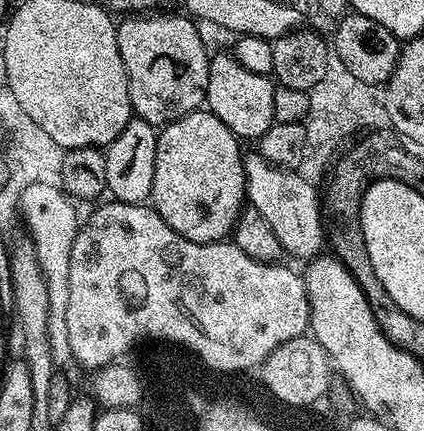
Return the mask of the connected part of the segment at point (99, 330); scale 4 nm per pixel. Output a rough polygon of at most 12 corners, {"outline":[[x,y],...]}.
{"outline":[[104,201],[69,260],[66,349],[138,338],[262,367],[311,325],[305,284],[234,241]]}

